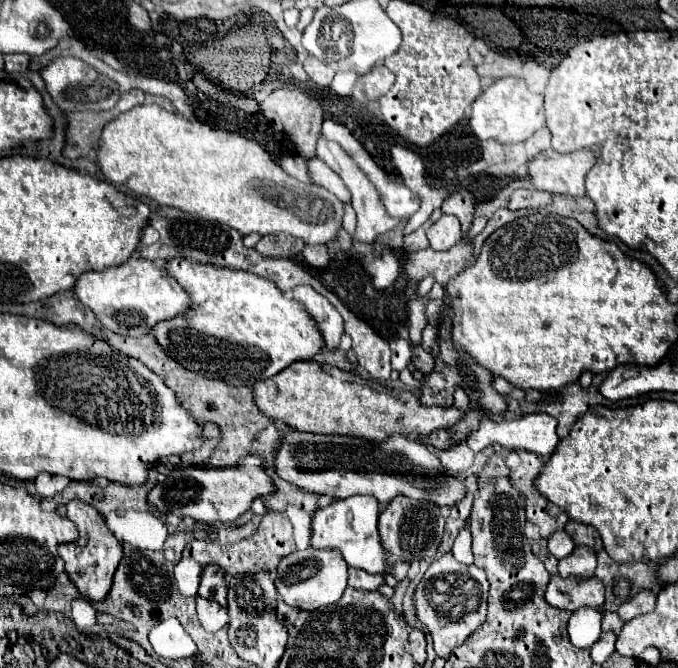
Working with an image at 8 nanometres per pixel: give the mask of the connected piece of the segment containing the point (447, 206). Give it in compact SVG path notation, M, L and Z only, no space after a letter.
M456 192L442 204L442 214L454 214L462 220L462 232L466 234L472 224L472 212L474 212L474 198L468 192Z

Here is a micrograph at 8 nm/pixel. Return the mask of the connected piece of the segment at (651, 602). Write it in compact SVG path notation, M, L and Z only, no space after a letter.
M640 590L638 594L634 594L632 598L628 598L620 604L618 614L622 620L632 620L638 614L652 612L654 606L656 606L656 594L652 590Z

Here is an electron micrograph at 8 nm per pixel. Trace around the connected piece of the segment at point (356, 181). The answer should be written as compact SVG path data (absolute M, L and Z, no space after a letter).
M320 138L320 140L318 140L318 148L316 148L316 158L324 160L324 162L344 180L346 188L348 188L350 194L352 194L352 206L354 206L356 216L358 216L358 226L356 226L356 232L354 232L354 236L352 236L354 242L372 244L378 234L388 232L388 230L392 230L392 228L398 224L398 220L388 218L388 214L386 214L386 210L384 210L384 206L382 206L382 202L380 202L380 196L378 196L376 188L372 186L372 182L366 178L366 174L350 160L350 156L348 156L336 142L328 142L328 140Z

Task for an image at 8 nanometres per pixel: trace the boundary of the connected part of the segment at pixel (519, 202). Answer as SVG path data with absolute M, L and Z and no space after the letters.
M516 190L510 198L508 208L518 210L518 208L538 208L538 206L548 206L552 202L550 192L542 190Z

